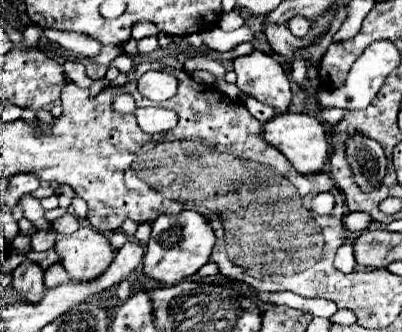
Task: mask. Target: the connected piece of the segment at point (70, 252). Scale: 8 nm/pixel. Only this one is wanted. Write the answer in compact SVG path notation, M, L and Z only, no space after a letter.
M80 227L72 235L56 235L56 251L72 279L94 279L114 259L110 241L92 227Z

